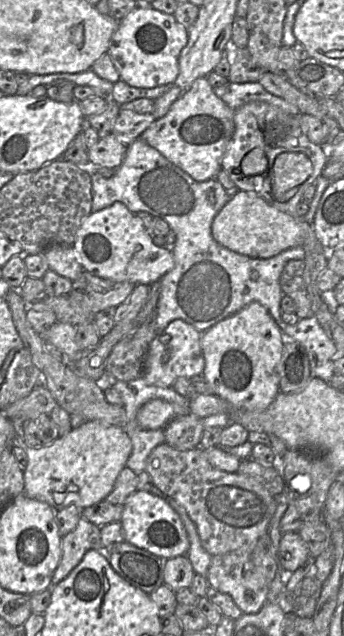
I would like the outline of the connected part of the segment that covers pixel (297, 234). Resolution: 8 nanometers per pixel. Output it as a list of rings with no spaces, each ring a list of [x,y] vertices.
[[[238,191],[212,222],[212,236],[223,247],[251,258],[268,259],[287,249],[302,246],[302,231],[293,217],[279,211],[252,191]]]

